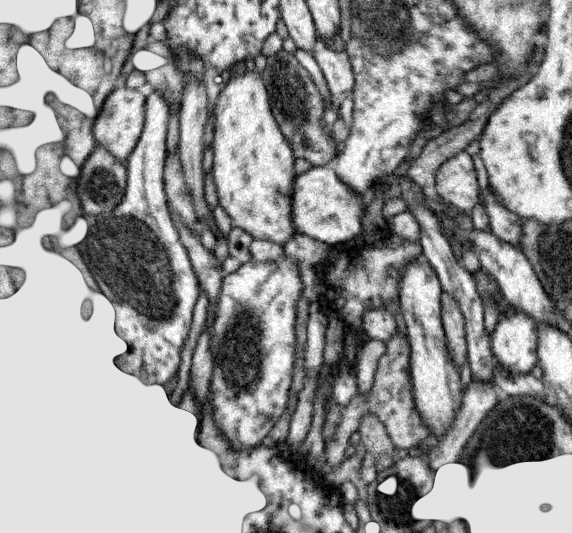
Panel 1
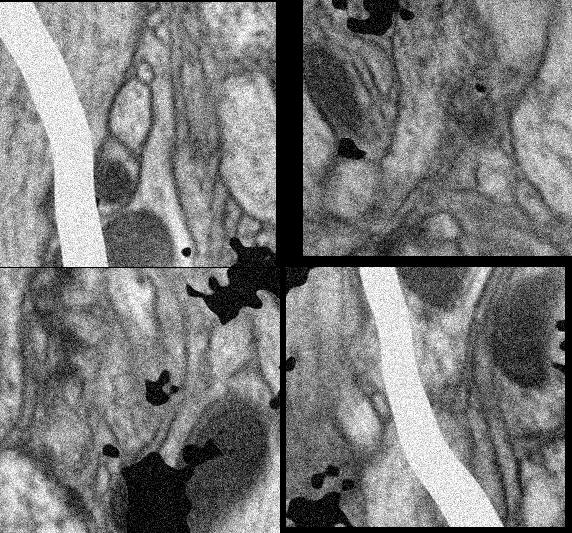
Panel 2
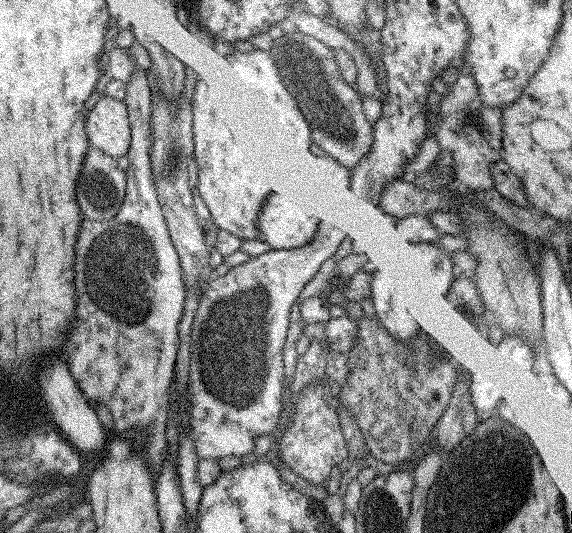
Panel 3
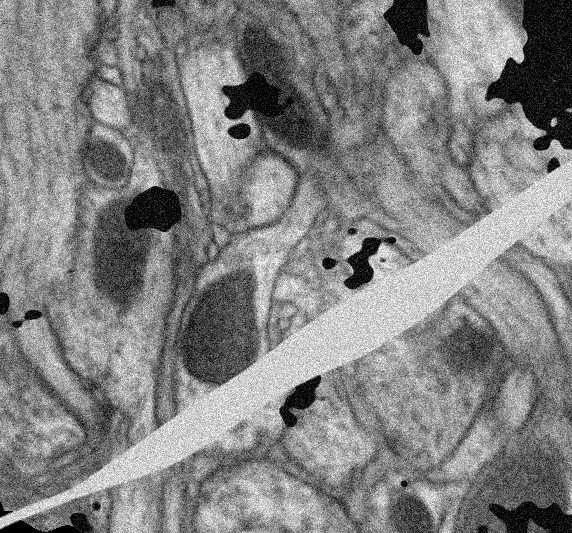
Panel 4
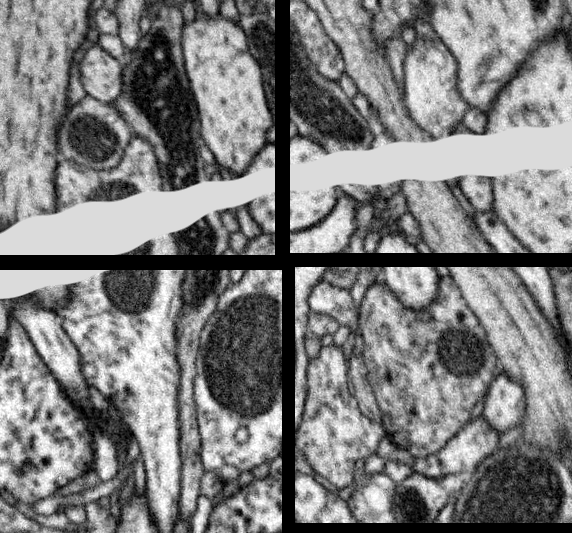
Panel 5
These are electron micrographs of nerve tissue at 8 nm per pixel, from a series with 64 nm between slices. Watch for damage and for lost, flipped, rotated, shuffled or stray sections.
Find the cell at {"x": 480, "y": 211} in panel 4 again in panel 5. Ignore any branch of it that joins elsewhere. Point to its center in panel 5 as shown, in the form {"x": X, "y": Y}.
{"x": 478, "y": 188}

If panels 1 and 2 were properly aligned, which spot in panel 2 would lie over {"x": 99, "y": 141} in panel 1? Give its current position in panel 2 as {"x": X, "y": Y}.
{"x": 116, "y": 136}

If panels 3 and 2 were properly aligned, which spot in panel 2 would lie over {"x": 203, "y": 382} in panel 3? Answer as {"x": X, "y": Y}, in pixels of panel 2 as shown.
{"x": 496, "y": 364}

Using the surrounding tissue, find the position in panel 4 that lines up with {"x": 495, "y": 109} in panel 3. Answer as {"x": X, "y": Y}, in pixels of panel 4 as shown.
{"x": 466, "y": 116}

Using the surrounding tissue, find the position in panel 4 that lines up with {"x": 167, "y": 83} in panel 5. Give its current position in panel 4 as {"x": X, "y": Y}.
{"x": 163, "y": 102}

